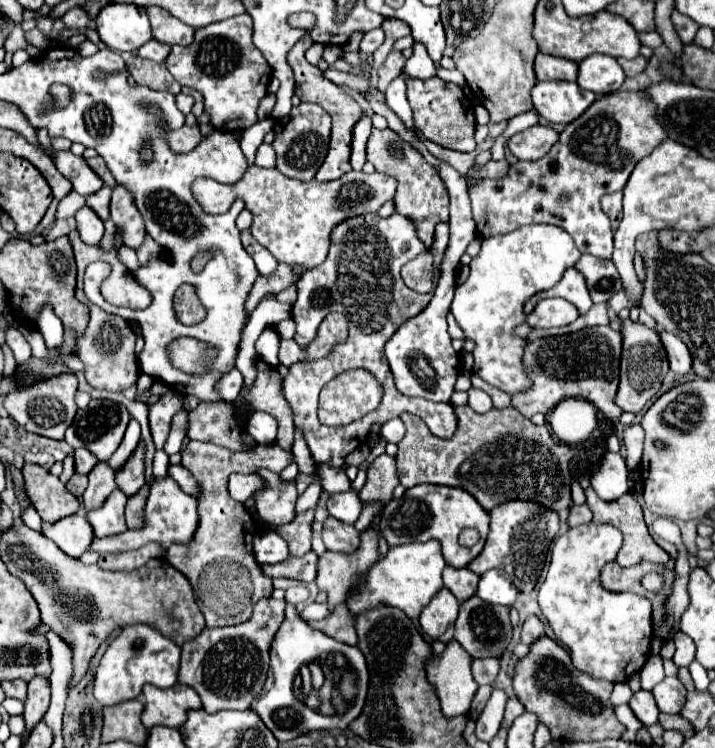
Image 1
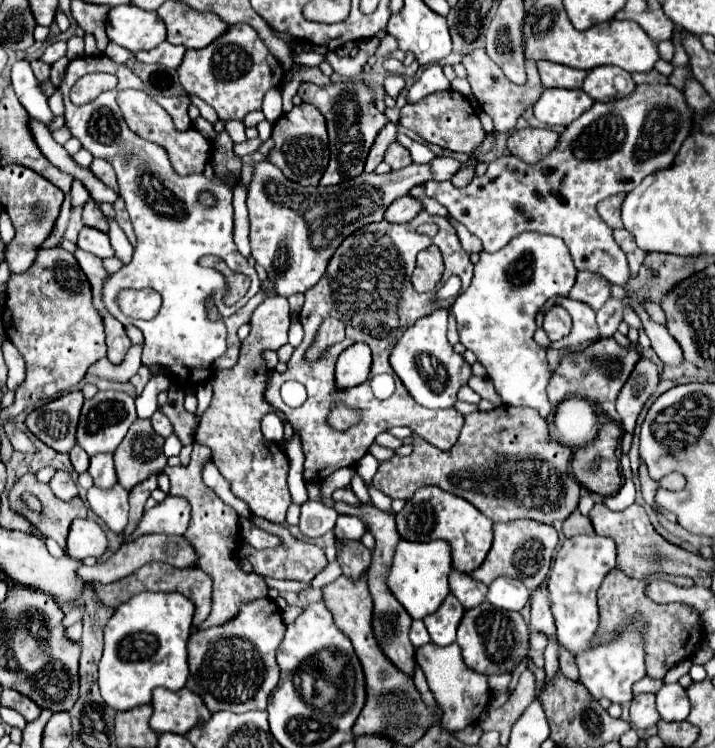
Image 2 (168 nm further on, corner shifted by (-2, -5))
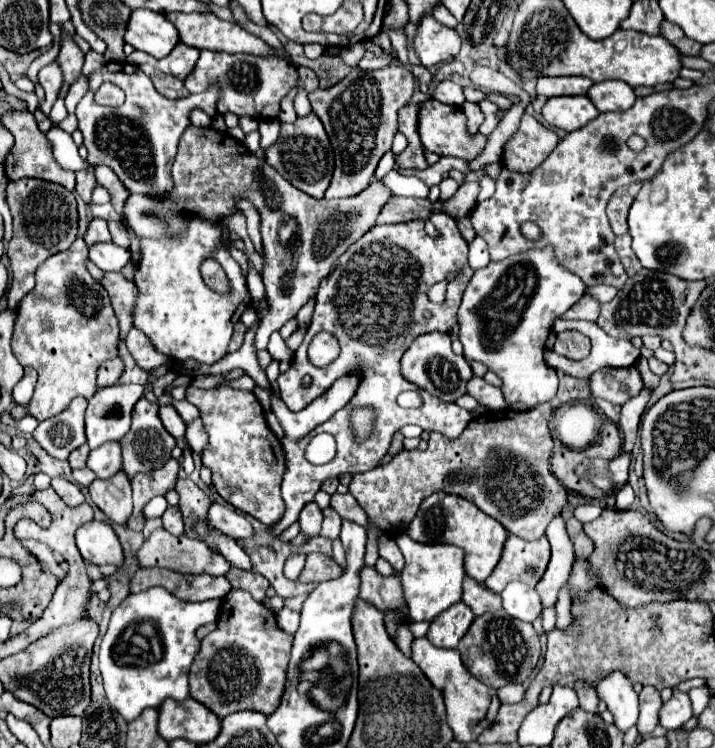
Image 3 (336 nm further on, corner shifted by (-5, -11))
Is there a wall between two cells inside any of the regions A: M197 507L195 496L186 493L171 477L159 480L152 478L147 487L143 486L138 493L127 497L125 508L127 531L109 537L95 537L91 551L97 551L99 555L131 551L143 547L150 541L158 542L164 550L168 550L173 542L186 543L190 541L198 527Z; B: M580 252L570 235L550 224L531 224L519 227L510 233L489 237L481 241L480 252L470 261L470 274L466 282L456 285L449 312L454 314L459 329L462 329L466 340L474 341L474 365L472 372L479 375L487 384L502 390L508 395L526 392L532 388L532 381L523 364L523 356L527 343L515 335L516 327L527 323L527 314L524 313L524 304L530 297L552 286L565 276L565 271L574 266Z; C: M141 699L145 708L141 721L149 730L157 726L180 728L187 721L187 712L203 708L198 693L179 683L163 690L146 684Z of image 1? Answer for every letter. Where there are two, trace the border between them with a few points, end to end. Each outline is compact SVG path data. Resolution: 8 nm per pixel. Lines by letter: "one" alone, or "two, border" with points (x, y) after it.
A: two, border (147, 487), (146, 499), (142, 510), (142, 524), (137, 528), (128, 529)
B: one
C: one

